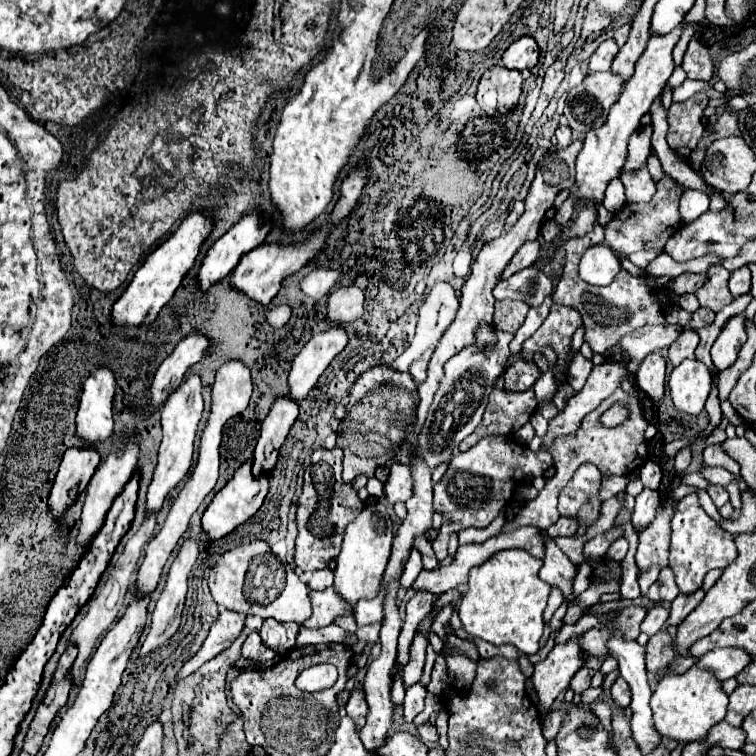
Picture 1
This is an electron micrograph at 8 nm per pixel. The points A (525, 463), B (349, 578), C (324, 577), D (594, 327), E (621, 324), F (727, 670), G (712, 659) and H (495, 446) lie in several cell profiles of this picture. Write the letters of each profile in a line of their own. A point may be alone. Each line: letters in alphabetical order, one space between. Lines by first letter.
A H
B
C
D E
F G

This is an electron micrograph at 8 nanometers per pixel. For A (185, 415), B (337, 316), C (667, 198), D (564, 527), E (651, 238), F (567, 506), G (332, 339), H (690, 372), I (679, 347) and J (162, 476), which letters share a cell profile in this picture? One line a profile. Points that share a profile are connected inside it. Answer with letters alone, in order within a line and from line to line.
A J
B
C E
D
F
G
H
I

